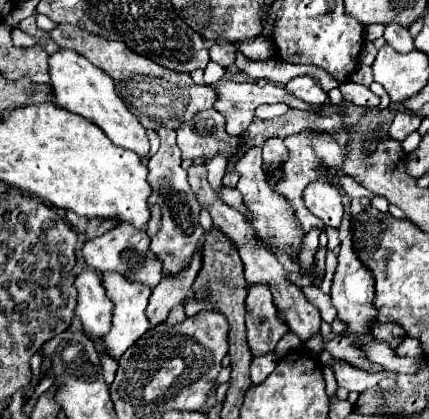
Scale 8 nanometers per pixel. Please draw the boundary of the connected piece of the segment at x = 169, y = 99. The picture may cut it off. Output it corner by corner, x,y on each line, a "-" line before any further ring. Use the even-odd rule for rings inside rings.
58,25
52,31
52,39
56,41
58,47
68,47
84,55
92,65
100,67
106,71
116,85
118,97
126,103
126,107
140,119
140,123
146,129
156,129
162,125
180,125
184,121
190,121
196,113
214,107
216,103
216,89
202,83
196,85
190,77
190,73
178,73
170,71
148,57
142,57
134,51
130,51
124,43
120,41
108,41
102,39
94,33
82,31
80,27
74,25

